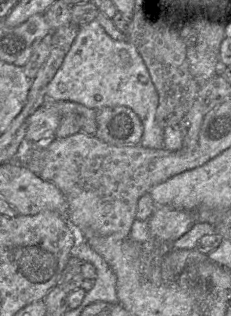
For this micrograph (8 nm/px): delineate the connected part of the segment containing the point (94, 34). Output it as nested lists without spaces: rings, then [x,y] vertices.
[[[96,19],[79,27],[61,66],[47,85],[45,96],[49,101],[72,101],[94,110],[108,106],[129,107],[143,126],[140,145],[163,148],[163,129],[155,117],[159,97],[142,57],[128,39],[113,39]]]

